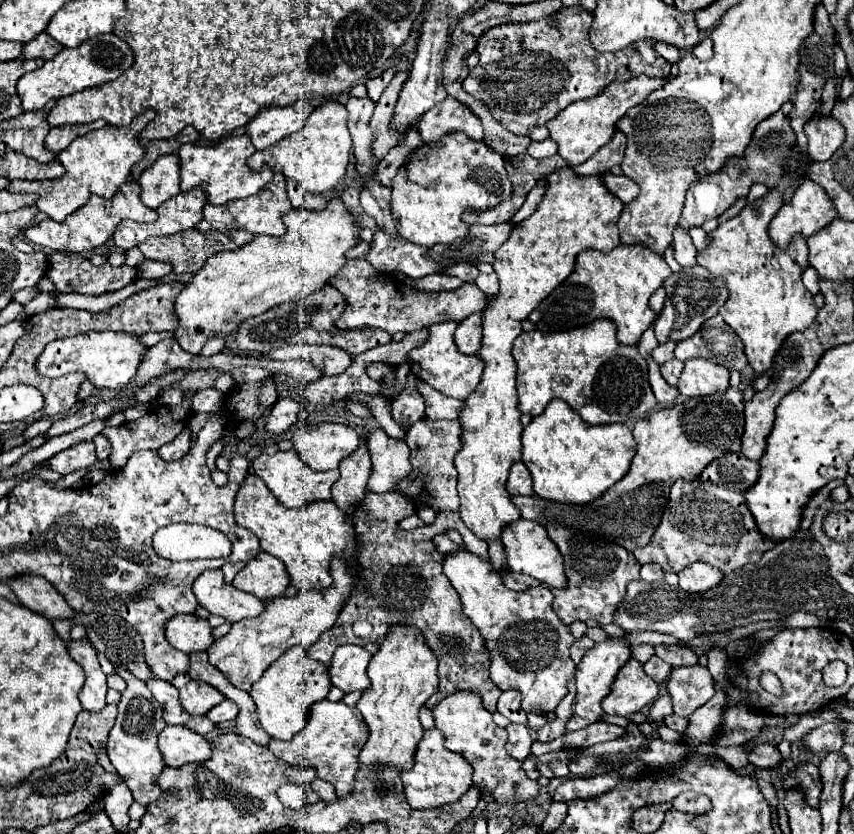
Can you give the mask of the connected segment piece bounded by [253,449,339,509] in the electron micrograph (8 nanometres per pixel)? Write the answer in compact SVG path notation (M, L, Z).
M295 449L277 451L275 455L259 455L253 461L253 471L273 491L273 495L279 499L279 503L283 503L285 507L291 507L291 509L303 507L303 505L307 505L311 501L319 501L319 499L329 501L331 499L331 487L339 477L339 469L333 469L333 471L313 471L313 469L309 469L309 465L305 465L297 457Z

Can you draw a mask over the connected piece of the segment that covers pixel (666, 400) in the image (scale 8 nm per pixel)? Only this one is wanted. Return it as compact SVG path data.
M653 359L647 361L647 363L649 363L649 383L651 383L651 387L653 387L653 393L655 393L655 397L657 397L657 403L659 403L661 407L673 405L673 403L679 399L679 391L677 391L675 387L671 387L671 385L661 377L659 365L657 365Z

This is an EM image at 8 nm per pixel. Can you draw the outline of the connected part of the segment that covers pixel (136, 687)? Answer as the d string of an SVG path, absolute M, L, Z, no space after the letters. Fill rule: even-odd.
M115 667L115 669L117 669L117 675L121 675L127 681L127 689L123 691L123 697L119 703L119 715L109 733L107 755L113 767L117 769L117 773L127 783L129 791L133 793L133 799L141 805L151 805L161 797L161 789L155 783L155 779L165 769L165 761L157 749L157 737L167 723L163 719L163 709L149 693L149 687L141 679L135 679L131 673L127 673L123 667Z

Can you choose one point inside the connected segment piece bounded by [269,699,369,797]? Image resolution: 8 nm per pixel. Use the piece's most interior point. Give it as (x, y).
(332, 738)

